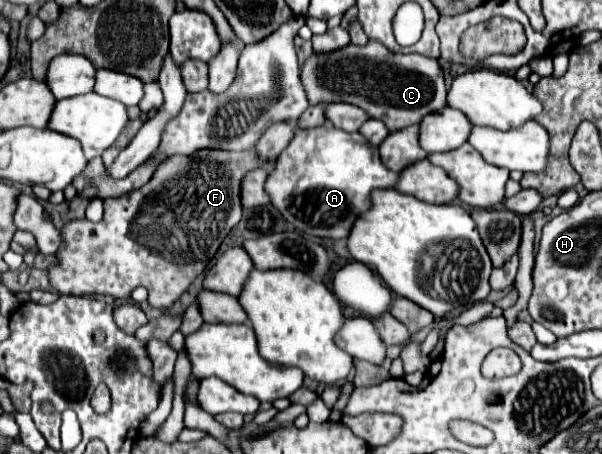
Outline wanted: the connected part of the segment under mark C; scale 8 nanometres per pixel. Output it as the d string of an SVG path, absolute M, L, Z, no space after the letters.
M369 41L363 47L347 45L335 53L311 55L301 69L301 81L311 105L347 101L365 109L369 117L381 119L391 131L417 125L427 113L435 113L447 105L447 89L437 59L399 55L379 41Z

